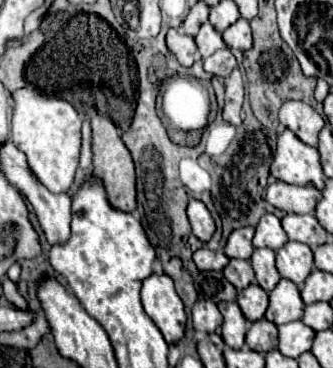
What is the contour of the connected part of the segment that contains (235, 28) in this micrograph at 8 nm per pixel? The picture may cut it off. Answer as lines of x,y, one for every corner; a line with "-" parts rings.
237,19
231,27
227,27
223,31
223,41
233,47
233,49
241,49
247,51
251,47
251,27
247,19

